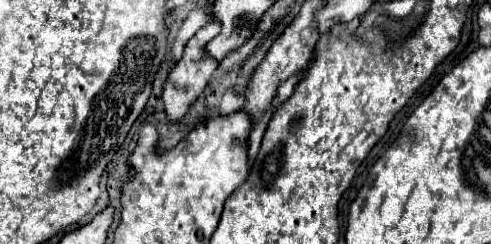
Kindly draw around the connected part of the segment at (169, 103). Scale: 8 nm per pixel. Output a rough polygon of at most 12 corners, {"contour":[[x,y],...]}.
{"contour":[[203,26],[163,88],[171,120],[185,116],[217,68],[205,44],[221,32]]}

